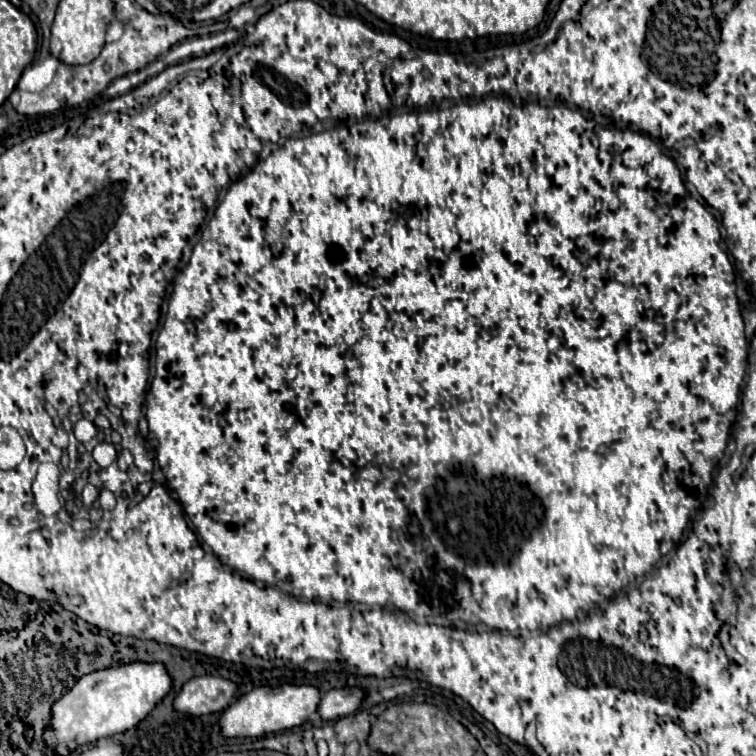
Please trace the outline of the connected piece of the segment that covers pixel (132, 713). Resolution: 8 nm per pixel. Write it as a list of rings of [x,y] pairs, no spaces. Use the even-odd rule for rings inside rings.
[[[132,661],[92,671],[52,707],[52,729],[48,729],[48,745],[56,749],[76,749],[94,739],[112,737],[136,727],[172,689],[172,677],[164,663]]]

